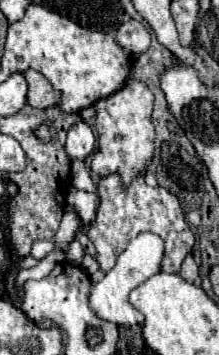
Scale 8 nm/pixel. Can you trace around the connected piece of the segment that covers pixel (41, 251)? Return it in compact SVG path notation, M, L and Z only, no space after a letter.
M38 240L38 242L32 246L32 256L34 256L36 260L42 260L42 258L48 256L52 250L54 250L52 240Z

